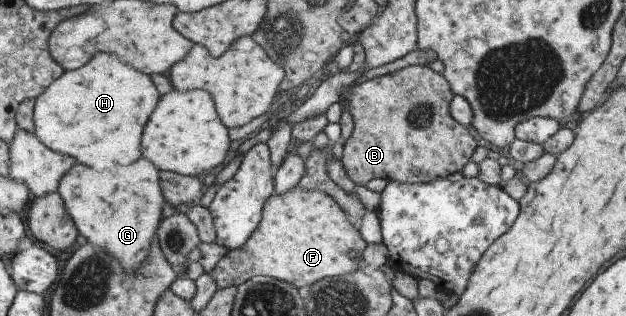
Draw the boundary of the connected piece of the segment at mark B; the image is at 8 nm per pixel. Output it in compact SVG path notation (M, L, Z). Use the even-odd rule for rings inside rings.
M409 66L401 72L385 74L381 78L381 88L379 77L341 88L337 102L348 109L353 123L351 134L343 139L341 156L349 180L363 186L376 177L403 184L427 183L461 171L471 159L477 143L466 128L447 114L452 98L453 92L442 74L426 66ZM399 98L405 100L403 106L395 104ZM443 106L447 108L443 110ZM407 108L407 122L389 120L389 110L399 110L401 118L401 112Z

